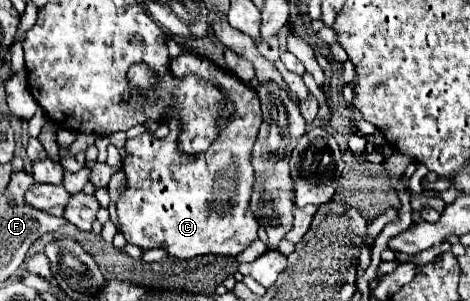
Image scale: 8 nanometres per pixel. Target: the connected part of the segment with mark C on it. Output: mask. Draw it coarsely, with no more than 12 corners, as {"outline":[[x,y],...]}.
{"outline":[[196,53],[176,79],[234,105],[202,155],[168,137],[126,141],[120,231],[178,259],[236,257],[258,237],[252,87]]}

